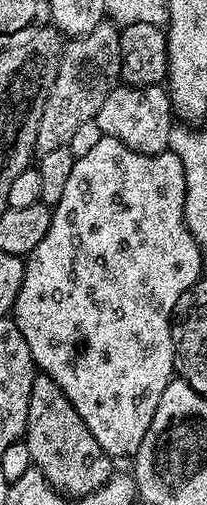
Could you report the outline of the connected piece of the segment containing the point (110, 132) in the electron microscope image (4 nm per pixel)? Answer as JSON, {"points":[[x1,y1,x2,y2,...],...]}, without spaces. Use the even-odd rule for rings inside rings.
{"points":[[116,85,111,88,109,97,105,97,105,105,95,114,93,122,101,129,101,133,121,141,129,149,146,155,156,155,169,148,169,133,173,126,173,108,171,97,166,86,158,87,128,87]]}

